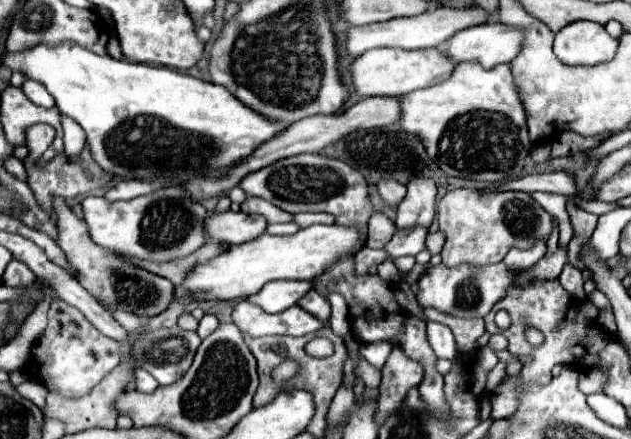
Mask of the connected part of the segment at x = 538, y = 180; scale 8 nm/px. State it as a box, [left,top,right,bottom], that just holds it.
[496,173,576,195]

